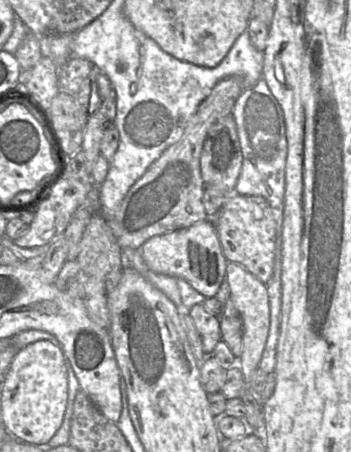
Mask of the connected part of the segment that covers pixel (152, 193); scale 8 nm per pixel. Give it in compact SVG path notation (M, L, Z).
M231 76L219 81L212 89L211 94L200 103L181 138L169 146L129 189L115 217L108 221L109 227L120 247L140 249L148 239L154 236L184 229L208 218L203 205L204 182L200 170L200 155L203 143L209 128L219 118L231 114L235 102L243 90L244 85L239 77Z

